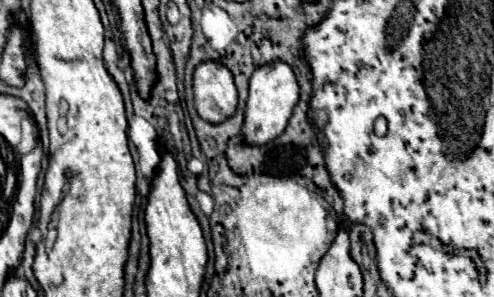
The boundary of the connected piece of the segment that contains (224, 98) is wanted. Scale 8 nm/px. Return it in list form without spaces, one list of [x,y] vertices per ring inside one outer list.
[[[202,61],[194,69],[194,105],[202,119],[222,123],[238,105],[232,71],[220,61]]]

